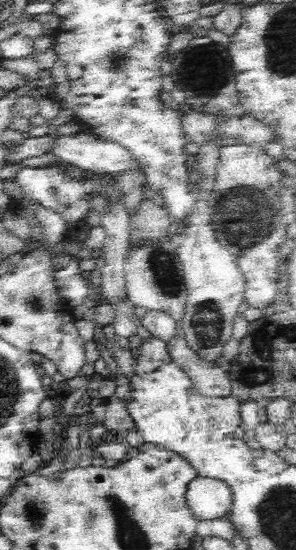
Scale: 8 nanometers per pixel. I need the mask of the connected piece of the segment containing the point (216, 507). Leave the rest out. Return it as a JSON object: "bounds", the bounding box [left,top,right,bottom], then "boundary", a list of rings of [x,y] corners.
{"bounds":[186,475,232,520],"boundary":[[[198,475],[188,484],[186,503],[197,520],[224,518],[232,504],[230,486]]]}

